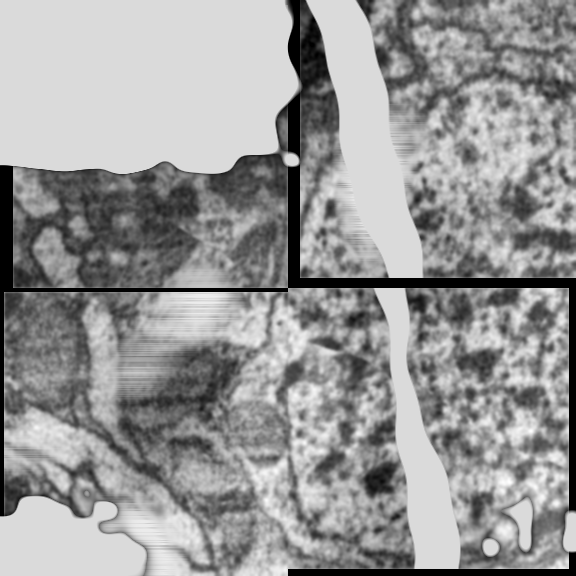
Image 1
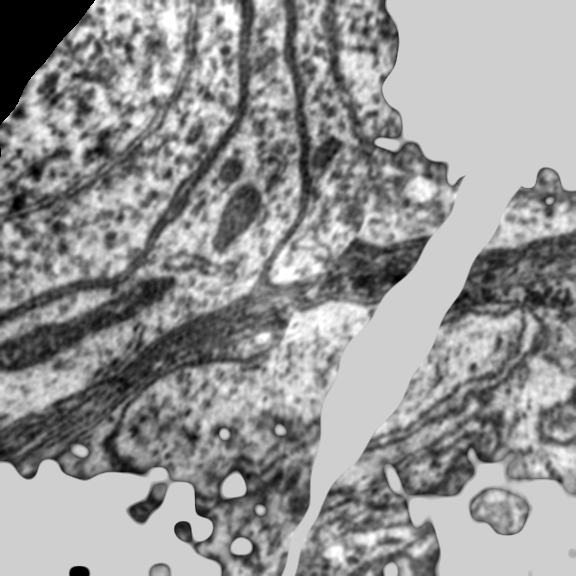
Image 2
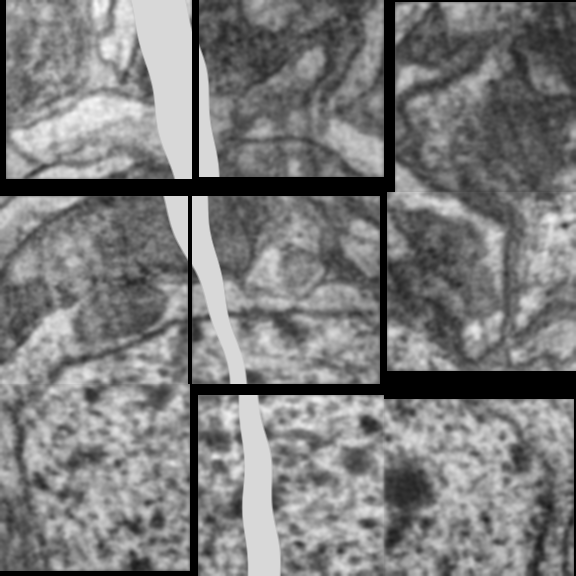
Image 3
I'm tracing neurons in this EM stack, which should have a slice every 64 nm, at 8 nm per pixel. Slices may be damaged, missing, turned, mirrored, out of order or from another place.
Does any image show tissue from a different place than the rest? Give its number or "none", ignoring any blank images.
2

